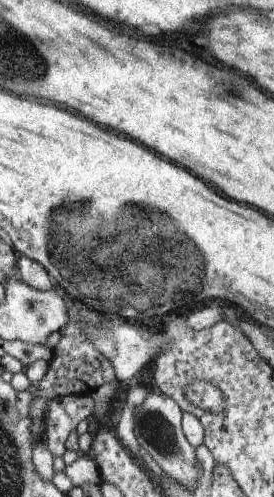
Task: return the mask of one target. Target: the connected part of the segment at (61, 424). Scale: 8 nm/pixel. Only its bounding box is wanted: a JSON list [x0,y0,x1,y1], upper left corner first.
[45,394,94,458]

